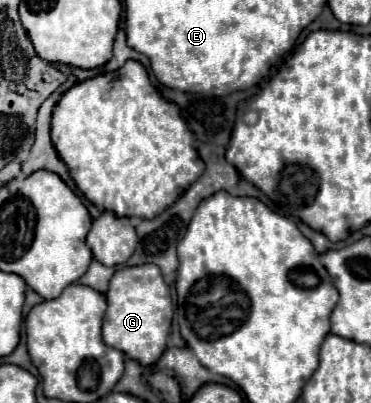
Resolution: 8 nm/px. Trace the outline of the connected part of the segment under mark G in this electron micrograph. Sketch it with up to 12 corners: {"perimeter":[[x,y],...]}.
{"perimeter":[[117,269],[103,341],[141,365],[167,347],[173,301],[161,269]]}

